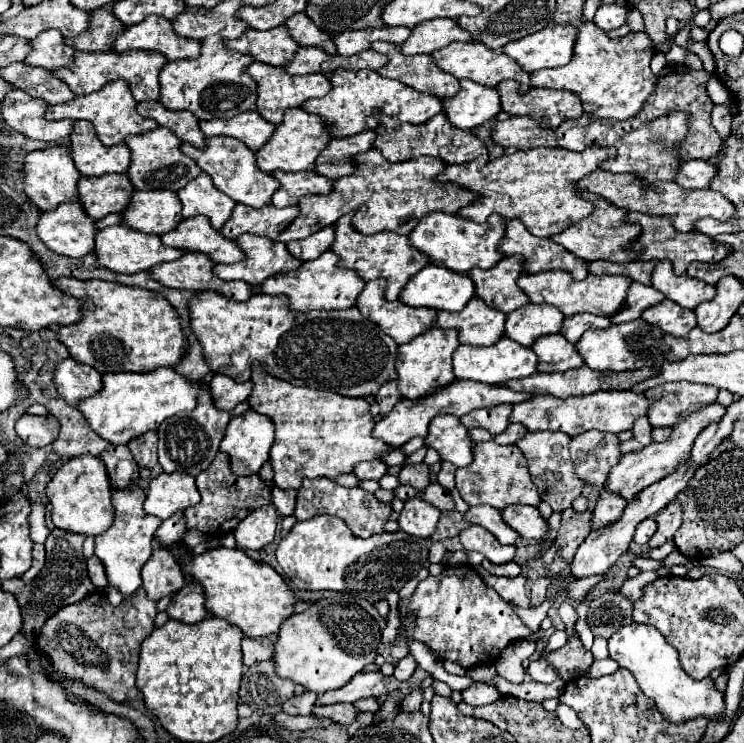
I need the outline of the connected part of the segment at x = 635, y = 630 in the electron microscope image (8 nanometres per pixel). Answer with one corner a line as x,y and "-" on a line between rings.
631,623
629,627
621,627
609,639
609,655
621,667
629,669
641,691
653,699
657,709
661,711
663,719
669,723
687,723
697,717
705,717
709,721
723,721
725,719
725,695
715,689
713,679
705,677
703,681
695,681
693,677
685,675
683,667
679,665
677,649
671,647
657,629
649,625

